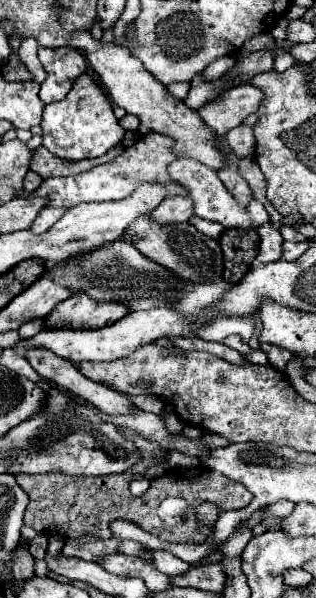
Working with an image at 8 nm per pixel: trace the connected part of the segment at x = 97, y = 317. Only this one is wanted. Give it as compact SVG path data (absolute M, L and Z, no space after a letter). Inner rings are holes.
M73 295L61 301L45 319L47 329L95 329L113 325L129 313L121 303L93 303L89 295Z

